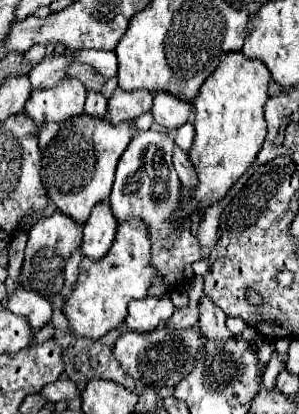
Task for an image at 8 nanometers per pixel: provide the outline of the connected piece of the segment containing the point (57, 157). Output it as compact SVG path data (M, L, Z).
M88 115L72 117L60 127L58 135L42 153L44 187L60 213L66 213L80 225L86 223L94 205L110 197L118 157L124 153L134 133L136 129L132 123L110 125L106 119L94 119Z

